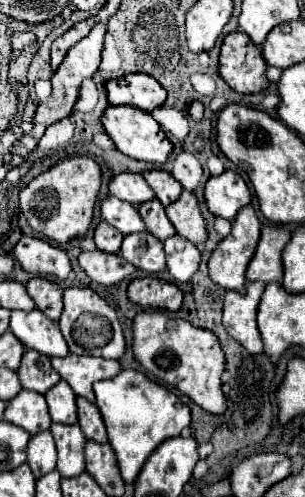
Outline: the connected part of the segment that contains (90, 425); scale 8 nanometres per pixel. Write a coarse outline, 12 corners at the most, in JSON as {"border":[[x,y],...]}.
{"border":[[76,399],[78,423],[86,439],[108,443],[98,407]]}

